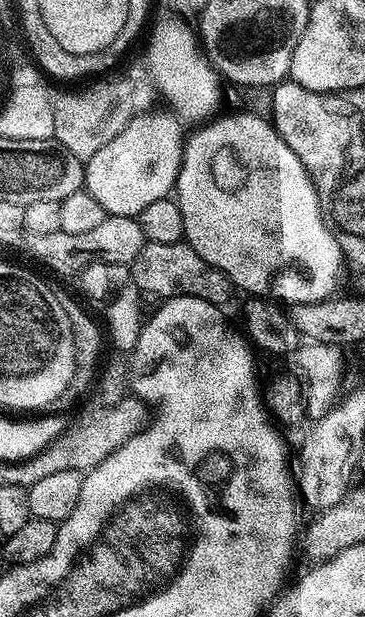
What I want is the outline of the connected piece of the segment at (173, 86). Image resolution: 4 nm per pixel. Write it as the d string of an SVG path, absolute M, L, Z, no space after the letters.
M186 21L160 22L150 37L146 61L150 64L150 77L155 87L162 92L163 99L174 108L180 120L202 123L215 116L214 108L222 97L223 82L218 70L206 57L199 34L192 25Z

